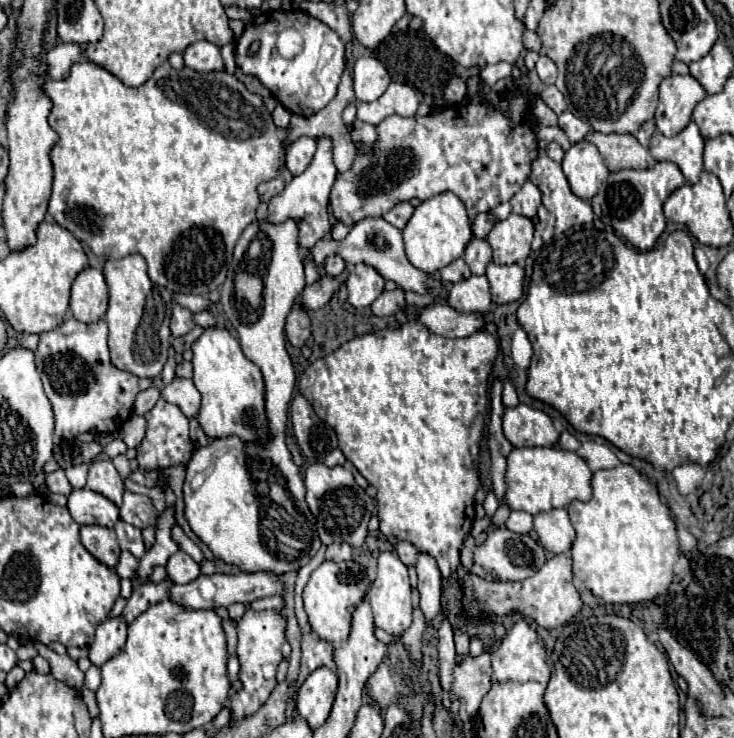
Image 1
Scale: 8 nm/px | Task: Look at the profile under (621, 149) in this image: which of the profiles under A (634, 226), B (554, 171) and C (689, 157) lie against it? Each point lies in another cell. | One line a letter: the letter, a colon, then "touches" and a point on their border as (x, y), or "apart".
A: touches (633, 168)
B: apart
C: touches (650, 155)

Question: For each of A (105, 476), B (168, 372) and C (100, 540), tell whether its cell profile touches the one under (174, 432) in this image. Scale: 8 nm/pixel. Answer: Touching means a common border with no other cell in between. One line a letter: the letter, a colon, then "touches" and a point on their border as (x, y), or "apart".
A: apart
B: apart
C: apart

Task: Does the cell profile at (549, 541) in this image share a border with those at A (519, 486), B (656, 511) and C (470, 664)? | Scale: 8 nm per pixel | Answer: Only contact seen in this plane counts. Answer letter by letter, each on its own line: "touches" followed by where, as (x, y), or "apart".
A: touches (549, 509)
B: touches (572, 527)
C: apart

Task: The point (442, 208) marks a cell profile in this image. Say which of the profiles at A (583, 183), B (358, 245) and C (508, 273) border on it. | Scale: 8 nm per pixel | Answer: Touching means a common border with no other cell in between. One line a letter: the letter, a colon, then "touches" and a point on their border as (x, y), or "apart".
A: apart
B: touches (410, 260)
C: apart

